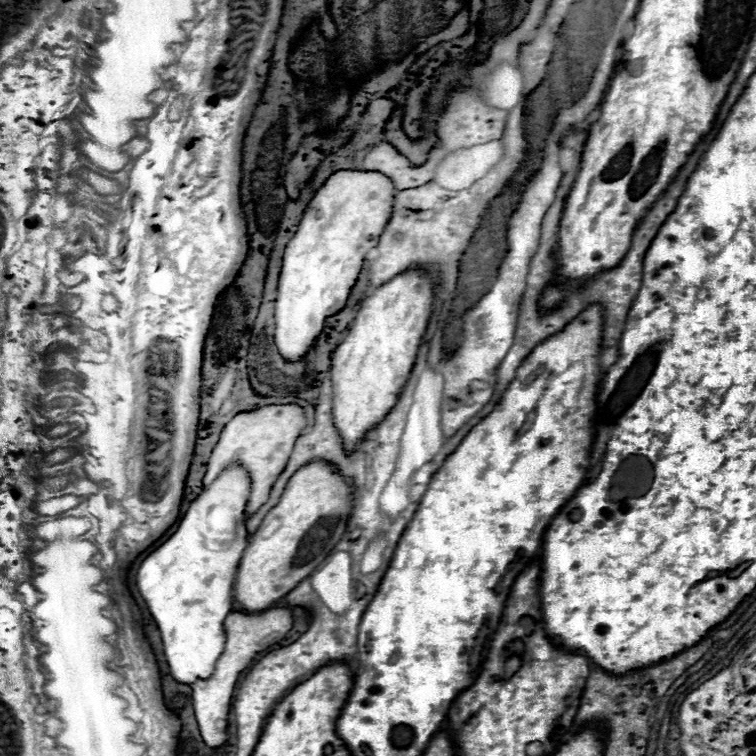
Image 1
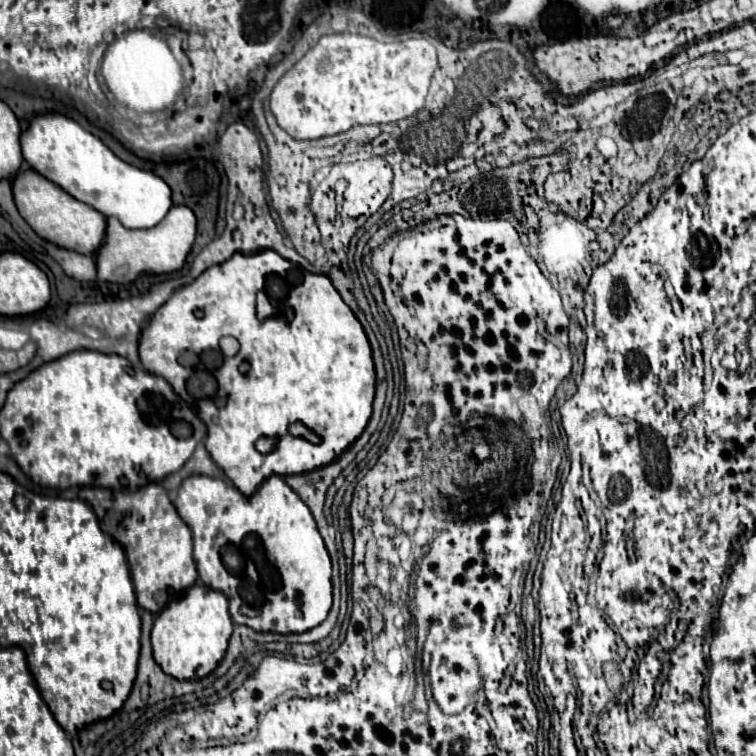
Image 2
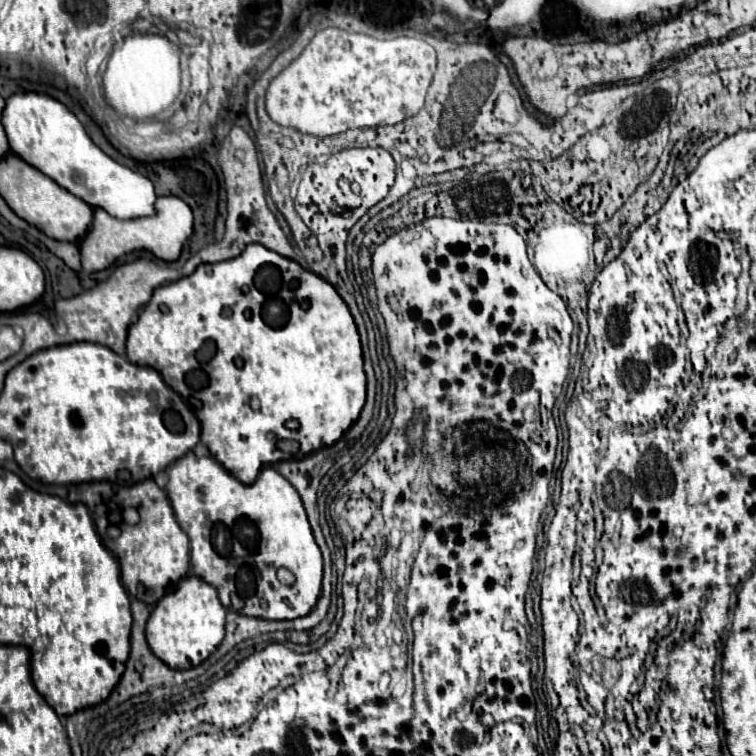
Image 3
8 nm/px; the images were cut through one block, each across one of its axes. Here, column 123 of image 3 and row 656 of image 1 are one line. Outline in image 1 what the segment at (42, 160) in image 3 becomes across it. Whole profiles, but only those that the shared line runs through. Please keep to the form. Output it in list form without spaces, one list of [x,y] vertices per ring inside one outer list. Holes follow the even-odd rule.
[[[232,466],[224,470],[210,488],[202,490],[202,494],[190,504],[188,512],[184,514],[178,530],[160,546],[156,548],[138,568],[136,586],[140,596],[144,598],[148,612],[152,614],[162,646],[164,656],[170,666],[170,674],[180,684],[194,684],[198,678],[206,680],[214,672],[214,664],[224,650],[224,620],[232,610],[232,584],[238,570],[238,562],[248,542],[246,532],[246,518],[244,508],[250,494],[250,482],[242,468]]]

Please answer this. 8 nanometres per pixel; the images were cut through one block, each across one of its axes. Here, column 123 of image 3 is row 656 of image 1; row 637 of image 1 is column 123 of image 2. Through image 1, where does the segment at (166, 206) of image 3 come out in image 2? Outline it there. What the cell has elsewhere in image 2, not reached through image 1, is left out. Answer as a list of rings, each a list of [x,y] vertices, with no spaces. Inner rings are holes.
[[[172,206],[168,216],[150,230],[128,230],[116,218],[108,218],[106,240],[96,254],[98,280],[130,284],[140,276],[172,274],[184,268],[196,238],[196,216],[186,206]]]

